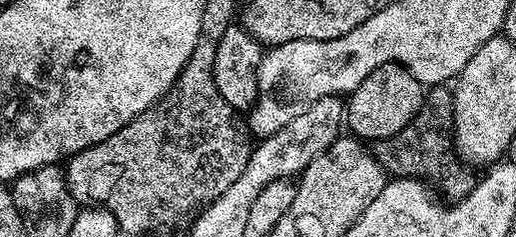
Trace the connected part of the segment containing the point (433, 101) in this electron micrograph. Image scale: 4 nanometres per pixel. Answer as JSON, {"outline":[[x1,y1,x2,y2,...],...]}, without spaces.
{"outline":[[446,85,432,86,423,95,421,108,417,108,417,116,388,138,380,138,374,143,373,153,388,175,396,178,417,178,420,182,434,184,443,182,451,165,457,162,454,151,455,113,451,107,452,91]]}

